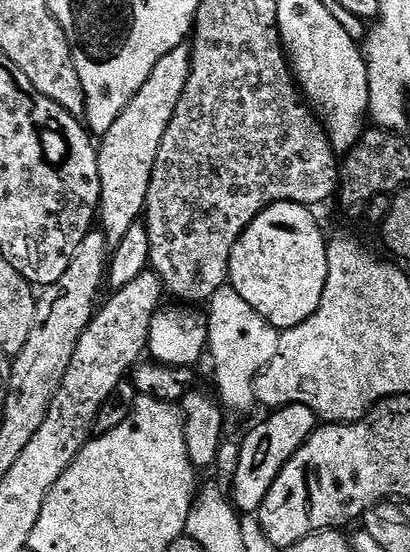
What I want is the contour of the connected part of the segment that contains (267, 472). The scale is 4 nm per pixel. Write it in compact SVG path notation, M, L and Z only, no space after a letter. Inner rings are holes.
M285 404L277 409L281 410L263 419L258 426L251 427L249 435L239 442L238 467L231 477L231 501L242 515L256 514L261 509L263 500L267 500L267 492L271 492L271 484L275 484L287 460L313 435L319 425L317 415L303 404Z

